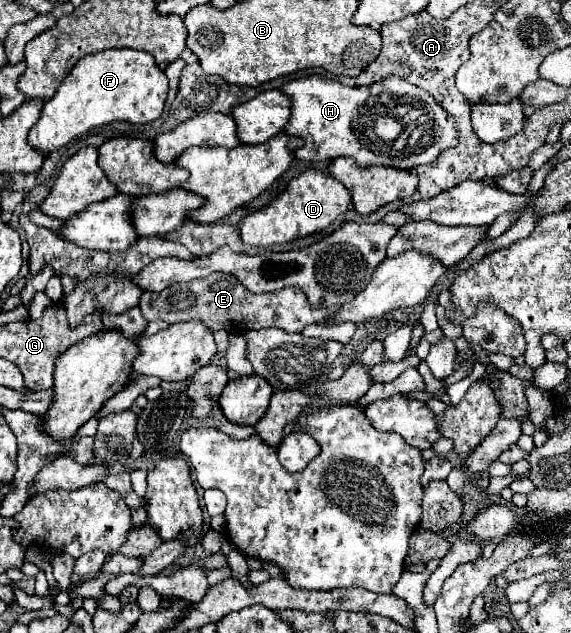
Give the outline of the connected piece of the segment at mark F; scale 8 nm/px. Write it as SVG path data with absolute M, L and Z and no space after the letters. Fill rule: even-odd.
M106 49L102 53L86 55L76 63L76 67L70 71L70 75L62 81L56 95L44 103L42 115L38 123L28 133L28 145L36 151L48 155L72 139L76 139L82 133L88 133L96 127L108 125L112 121L128 121L128 123L150 123L162 115L164 101L168 95L168 79L164 71L154 63L154 57L146 51L138 49Z

